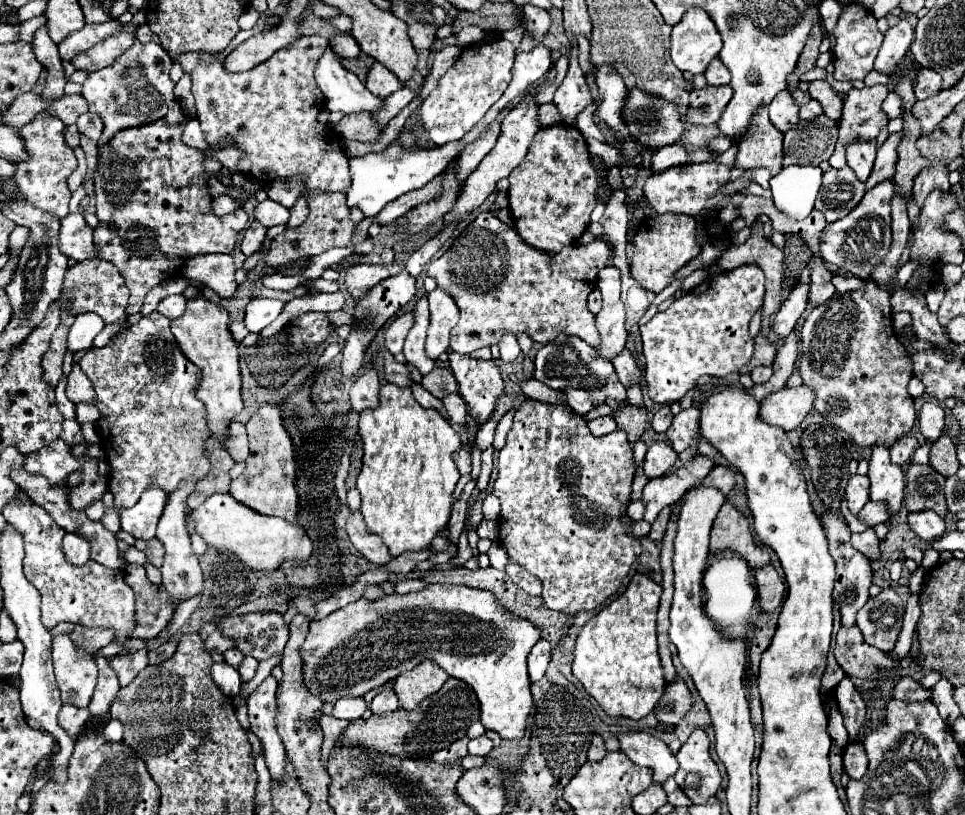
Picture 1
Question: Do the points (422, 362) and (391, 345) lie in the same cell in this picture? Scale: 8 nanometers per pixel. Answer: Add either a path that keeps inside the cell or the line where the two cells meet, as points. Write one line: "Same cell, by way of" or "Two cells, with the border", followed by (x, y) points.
Two cells, with the border (403, 352), (403, 346), (407, 334), (410, 332), (410, 329), (412, 329), (412, 327), (414, 326), (415, 315), (413, 312)

